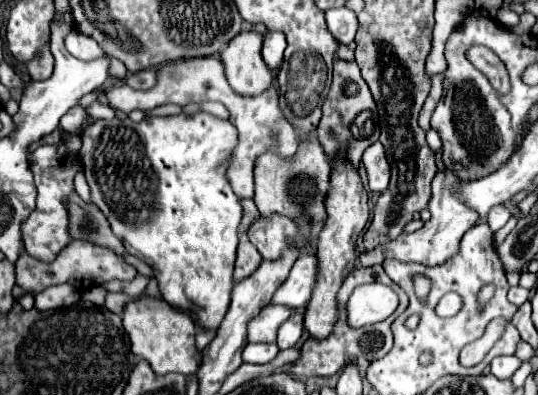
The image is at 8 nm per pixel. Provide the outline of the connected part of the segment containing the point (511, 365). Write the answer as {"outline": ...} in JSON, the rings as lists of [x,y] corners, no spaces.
{"outline":[[[511,355],[511,357],[495,357],[491,361],[491,373],[497,377],[497,379],[509,379],[517,369],[519,369],[521,361]]]}

